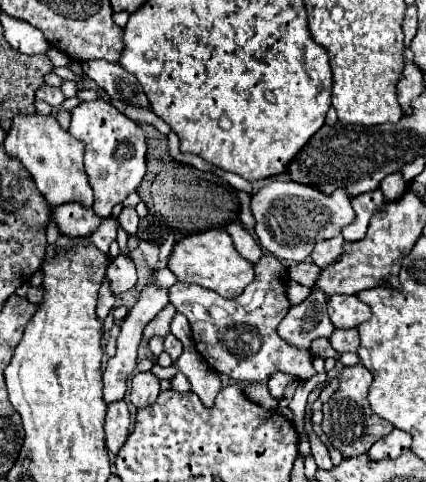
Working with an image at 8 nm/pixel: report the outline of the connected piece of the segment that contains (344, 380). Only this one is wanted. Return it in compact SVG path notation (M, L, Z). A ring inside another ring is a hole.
M358 362L354 366L346 366L342 370L342 374L340 374L340 384L338 384L334 396L322 408L322 412L324 412L322 430L330 438L332 446L336 450L340 450L344 460L360 456L360 454L366 454L376 440L384 438L392 430L390 422L384 422L382 418L374 416L370 412L370 408L368 408L366 394L368 394L370 384L372 384L372 374L364 368L364 364Z

